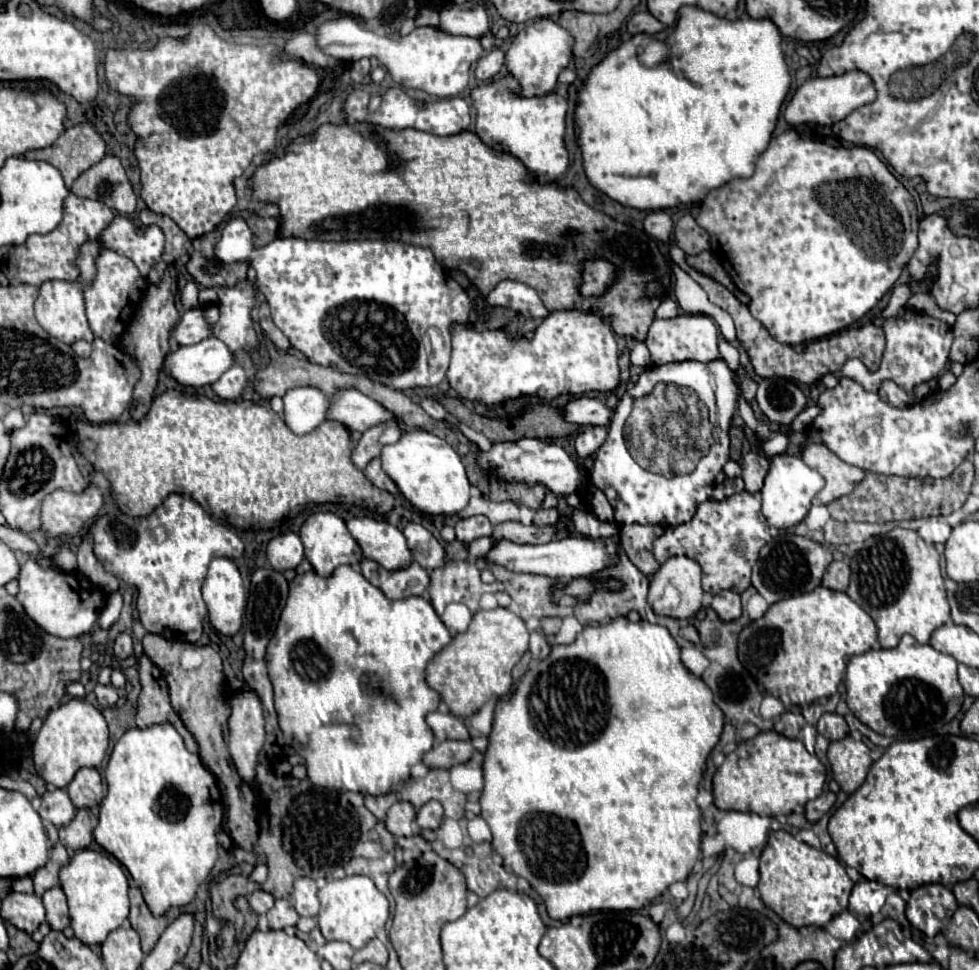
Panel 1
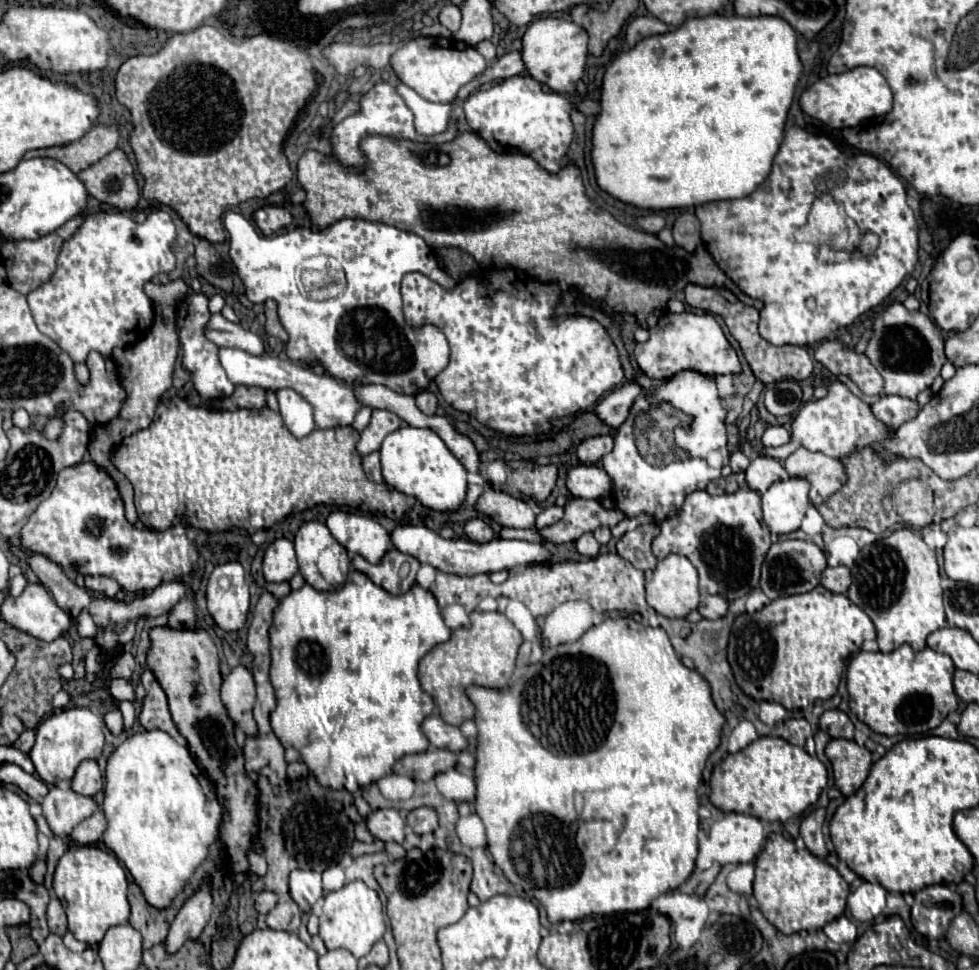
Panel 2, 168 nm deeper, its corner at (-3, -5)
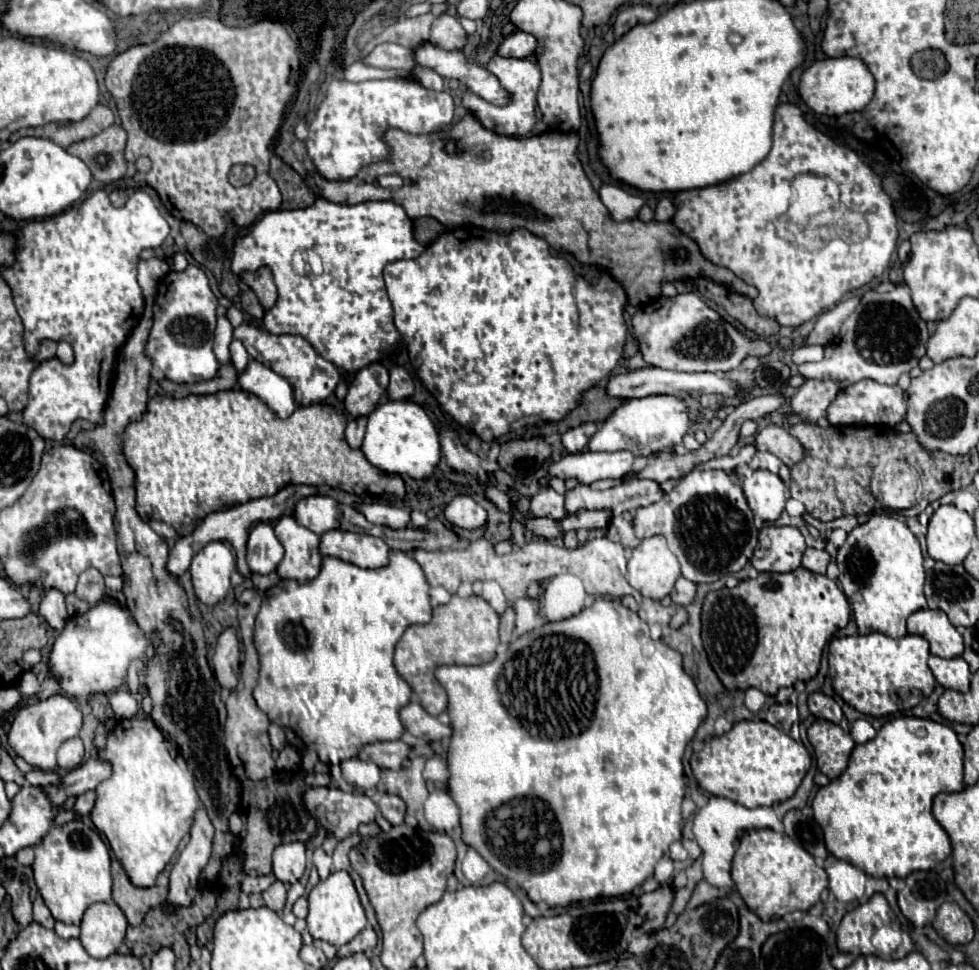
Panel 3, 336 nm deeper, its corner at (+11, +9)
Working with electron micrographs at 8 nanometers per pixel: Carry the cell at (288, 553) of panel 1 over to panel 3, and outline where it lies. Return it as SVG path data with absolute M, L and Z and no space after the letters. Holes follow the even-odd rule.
M266 522L252 526L246 542L246 560L252 572L270 574L276 570L284 556L284 548L274 536L274 530Z

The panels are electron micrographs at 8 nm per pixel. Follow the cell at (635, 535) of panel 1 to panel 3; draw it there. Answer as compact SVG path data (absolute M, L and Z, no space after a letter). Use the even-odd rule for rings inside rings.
M616 516L608 526L608 538L622 544L624 548L636 548L640 540L634 536L632 520L628 516Z

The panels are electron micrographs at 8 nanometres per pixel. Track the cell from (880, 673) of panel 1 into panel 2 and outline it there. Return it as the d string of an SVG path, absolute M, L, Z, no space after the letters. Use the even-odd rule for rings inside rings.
M902 644L888 654L860 650L852 656L846 672L850 710L878 734L924 738L946 720L948 712L958 708L958 696L952 684L954 670L952 658L932 648L914 652L910 644Z

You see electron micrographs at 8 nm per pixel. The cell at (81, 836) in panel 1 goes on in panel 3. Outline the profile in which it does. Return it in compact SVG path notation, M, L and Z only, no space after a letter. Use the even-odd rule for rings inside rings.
M88 790L88 794L82 794L76 804L74 804L74 812L78 816L88 816L90 810L94 808L94 802L96 802L96 792L94 790Z

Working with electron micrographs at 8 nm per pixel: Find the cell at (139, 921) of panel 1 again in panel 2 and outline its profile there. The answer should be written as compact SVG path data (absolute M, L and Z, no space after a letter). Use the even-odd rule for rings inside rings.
M134 882L130 884L130 888L128 888L128 902L130 902L130 908L132 908L130 924L142 934L144 950L148 950L156 944L162 944L166 940L166 934L168 934L172 920L176 918L178 910L184 906L186 898L190 896L190 886L186 890L188 892L182 892L168 908L156 910L144 900L140 888Z

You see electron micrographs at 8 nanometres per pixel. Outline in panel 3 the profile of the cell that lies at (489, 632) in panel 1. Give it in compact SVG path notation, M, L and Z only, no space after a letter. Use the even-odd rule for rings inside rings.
M454 594L448 604L434 608L430 622L412 624L406 628L406 632L402 634L402 638L398 640L396 650L394 650L394 666L396 666L396 672L410 684L410 688L418 696L420 704L424 706L424 710L432 716L438 716L446 710L448 696L446 696L444 688L438 684L438 680L434 678L434 670L438 666L444 666L444 664L484 664L484 662L490 662L496 654L498 644L500 644L500 640L498 640L498 614L496 614L496 610L480 596L460 598Z

